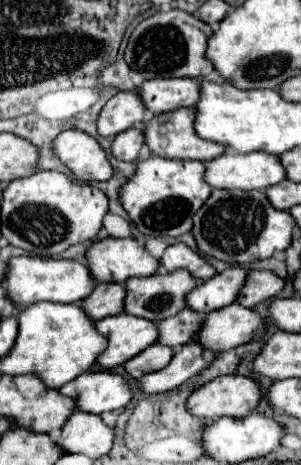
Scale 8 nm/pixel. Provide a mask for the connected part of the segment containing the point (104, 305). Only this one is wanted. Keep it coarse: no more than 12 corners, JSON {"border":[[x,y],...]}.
{"border":[[101,282],[83,310],[97,322],[123,312],[125,286]]}

